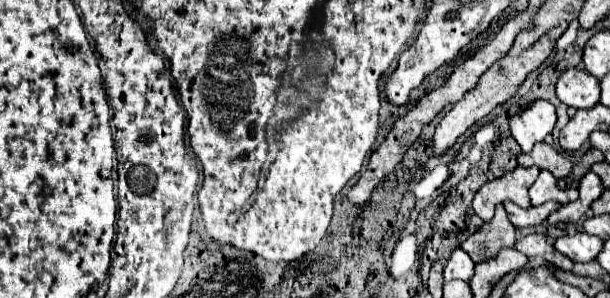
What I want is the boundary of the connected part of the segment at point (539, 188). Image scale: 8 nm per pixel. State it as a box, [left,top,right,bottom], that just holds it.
[529,170,569,206]

